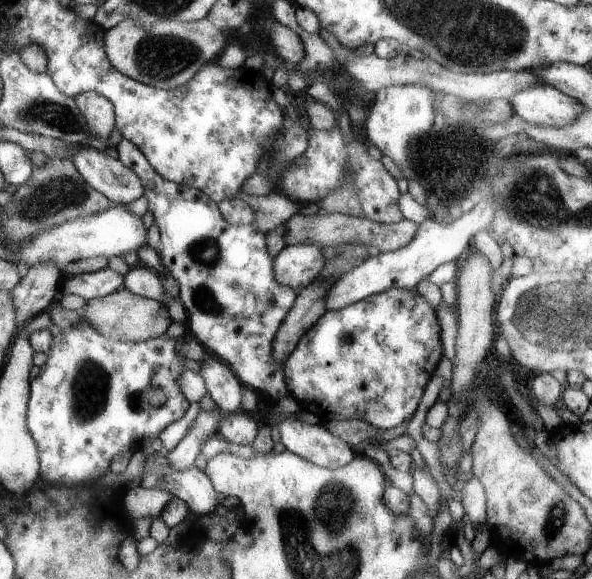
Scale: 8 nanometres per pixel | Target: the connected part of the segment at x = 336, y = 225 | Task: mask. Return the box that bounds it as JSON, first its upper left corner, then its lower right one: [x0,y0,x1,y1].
[284,211,418,255]

